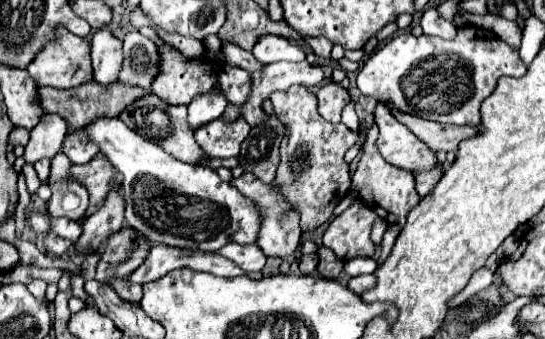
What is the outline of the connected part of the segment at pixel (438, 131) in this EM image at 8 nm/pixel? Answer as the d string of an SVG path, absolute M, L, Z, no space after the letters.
M388 104L388 110L392 112L392 116L398 118L398 122L402 122L404 126L408 126L430 150L438 152L456 152L458 144L470 136L474 136L478 132L478 128L462 128L462 126L452 126L452 124L438 124L438 122L430 122L424 120L420 116L412 116L412 114L404 114L400 110L396 110L392 104Z

